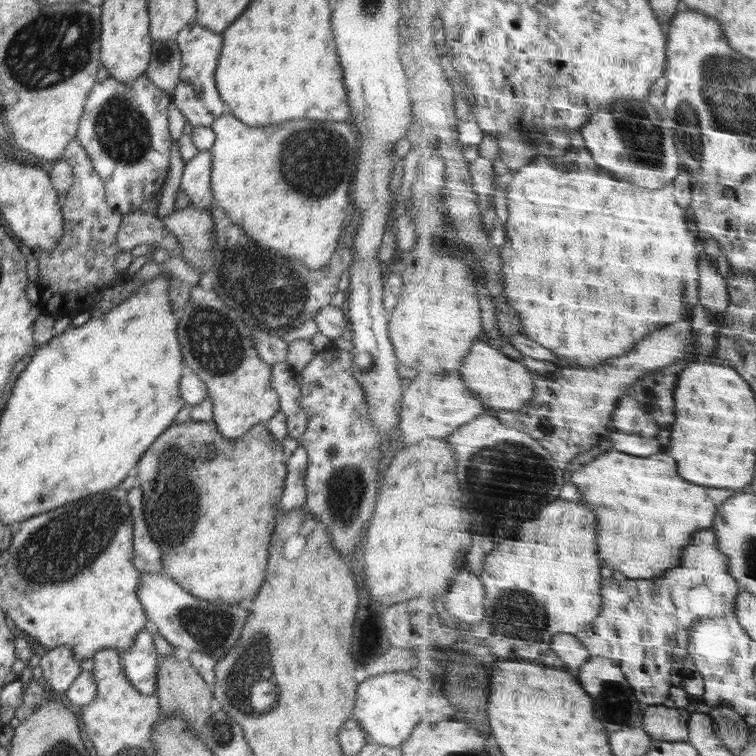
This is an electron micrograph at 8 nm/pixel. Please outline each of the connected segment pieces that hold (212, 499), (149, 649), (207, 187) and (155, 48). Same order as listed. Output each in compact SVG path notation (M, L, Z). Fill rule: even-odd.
M191 418L182 424L174 422L166 428L136 464L144 518L152 538L160 546L164 574L200 600L218 605L249 603L266 578L268 542L274 530L274 516L280 508L278 502L287 469L282 445L271 435L266 423L254 425L237 439L222 436L213 421ZM204 444L214 446L216 452L212 458L200 456Z
M148 628L139 630L131 647L119 651L119 655L124 674L132 686L142 694L154 695L161 655L156 653L151 630Z
M208 150L198 151L198 154L185 162L179 188L190 199L191 206L206 209L214 204L211 189L211 154Z
M175 38L152 41L152 56L145 75L160 89L173 96L180 82L181 50Z

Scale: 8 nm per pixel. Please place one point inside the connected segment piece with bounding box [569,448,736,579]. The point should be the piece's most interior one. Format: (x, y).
(647, 514)

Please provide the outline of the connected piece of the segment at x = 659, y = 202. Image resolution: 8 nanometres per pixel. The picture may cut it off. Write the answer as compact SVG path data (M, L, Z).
M586 146L579 149L569 149L562 156L538 156L532 162L515 172L509 178L506 197L508 200L509 219L507 220L506 244L503 249L505 293L512 308L517 310L519 323L525 329L525 335L542 344L560 358L569 358L575 363L585 367L597 367L608 358L624 356L634 350L634 346L646 338L648 334L654 335L662 329L680 322L689 321L700 296L700 258L698 258L699 233L695 231L692 218L688 220L688 209L680 208L672 188L666 190L646 190L638 188L628 182L620 182L613 172L598 164L595 156Z

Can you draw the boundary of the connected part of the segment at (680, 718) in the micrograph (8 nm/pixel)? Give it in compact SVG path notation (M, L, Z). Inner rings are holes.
M664 705L649 707L643 714L643 729L654 739L665 741L689 741L692 712L687 707Z

